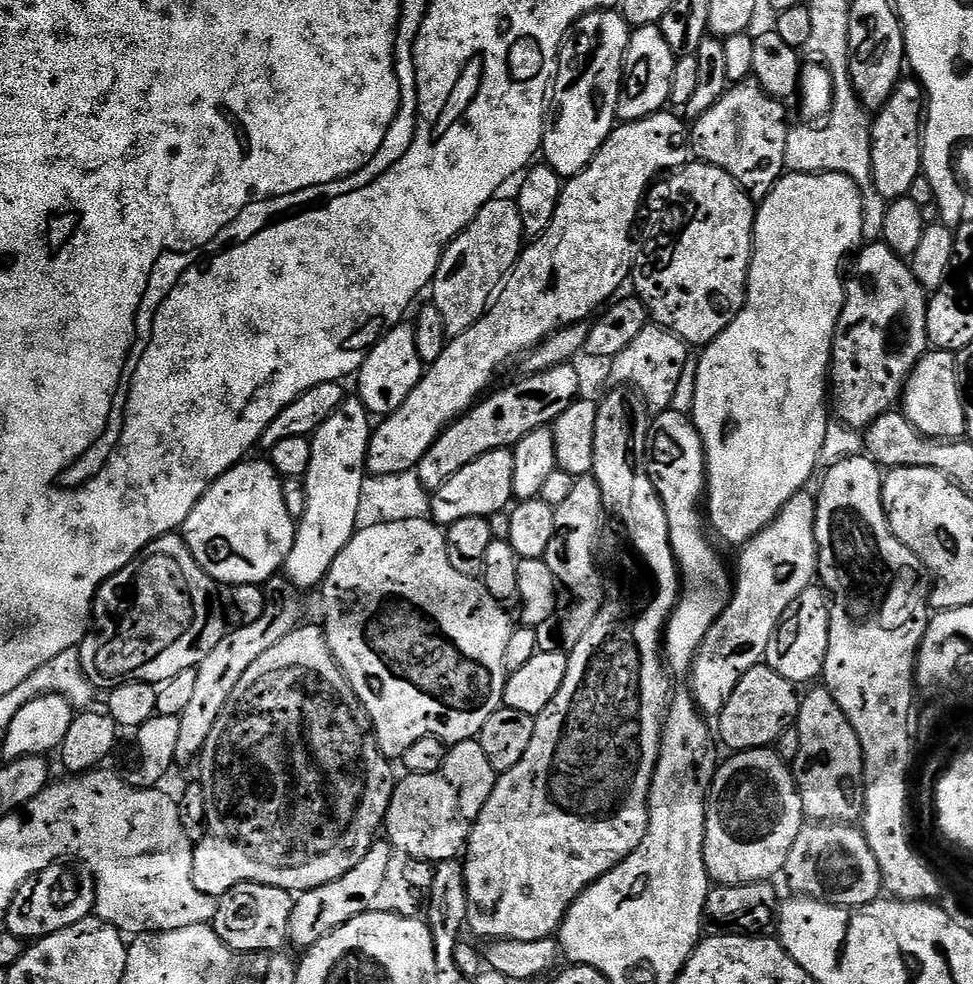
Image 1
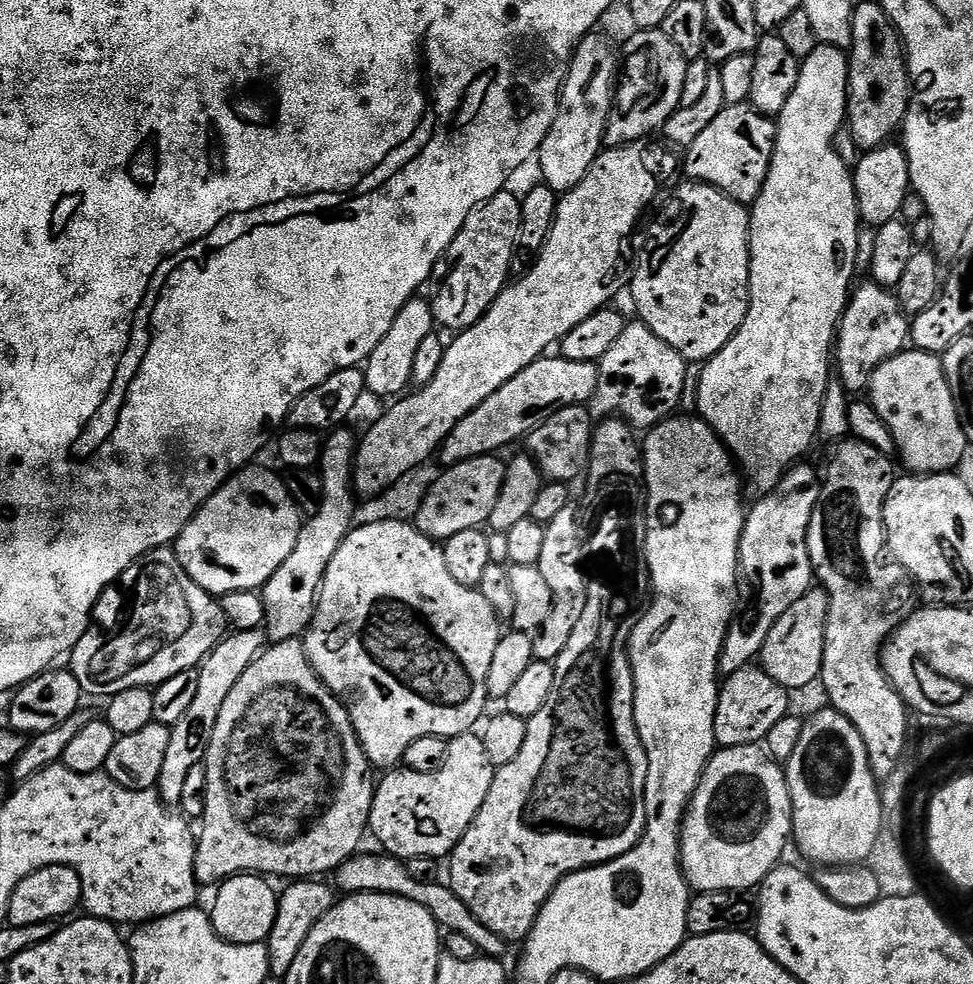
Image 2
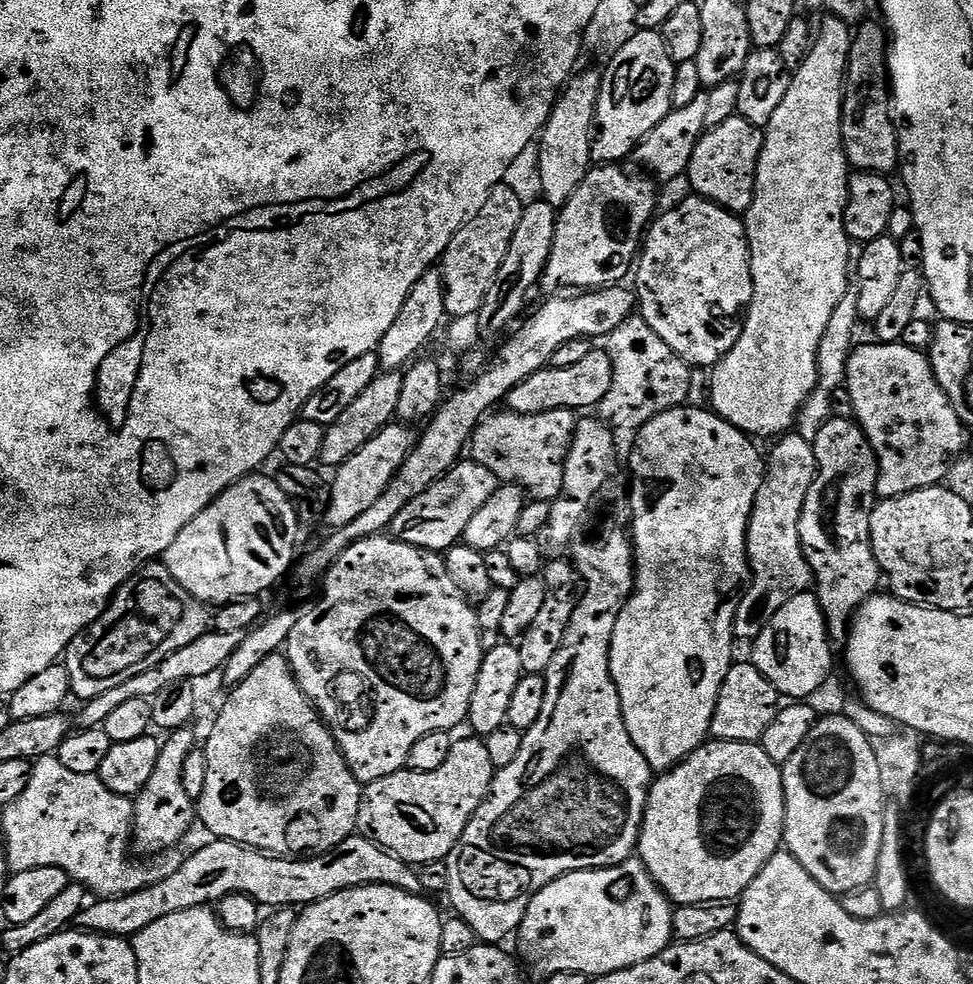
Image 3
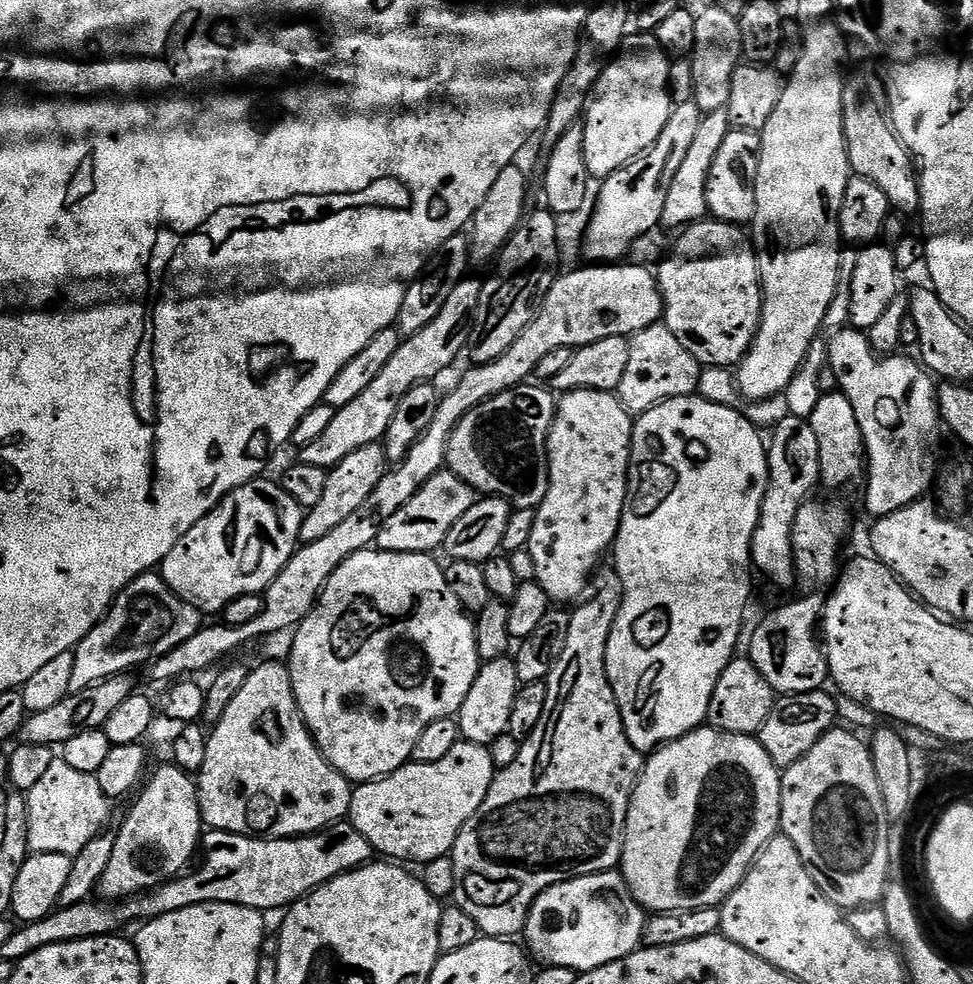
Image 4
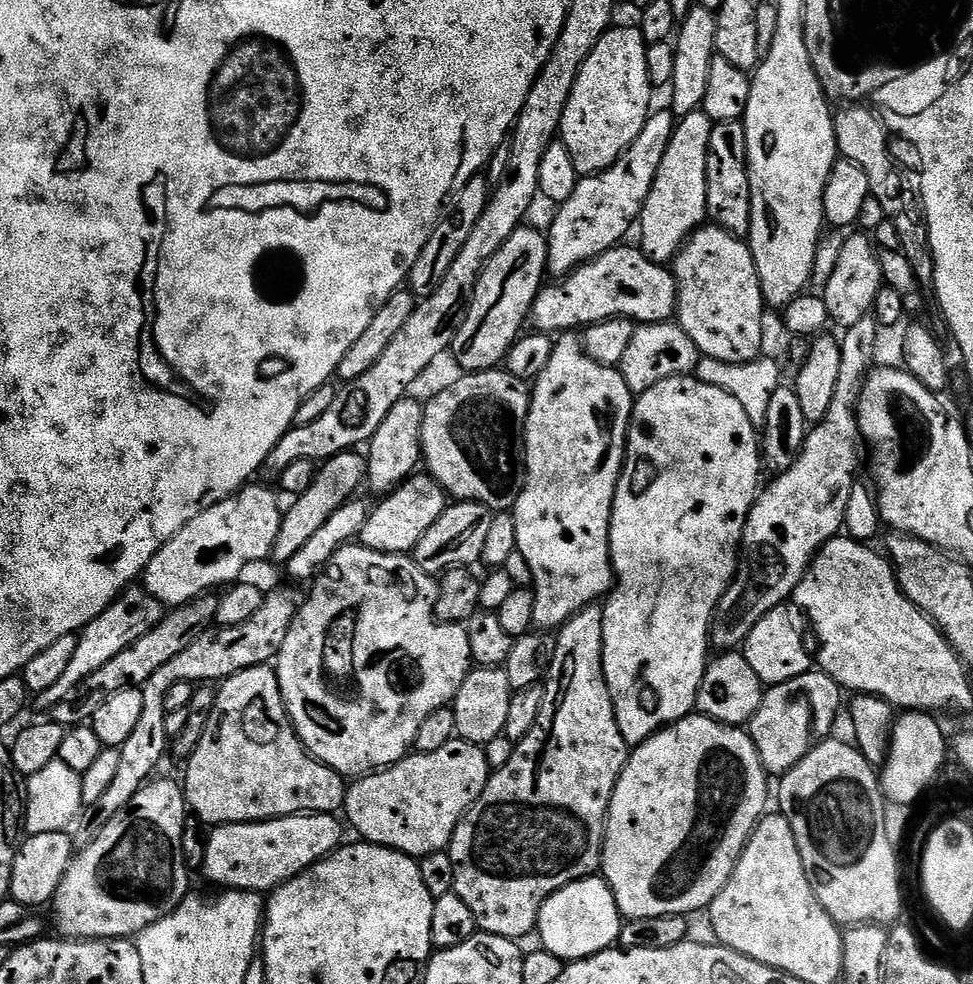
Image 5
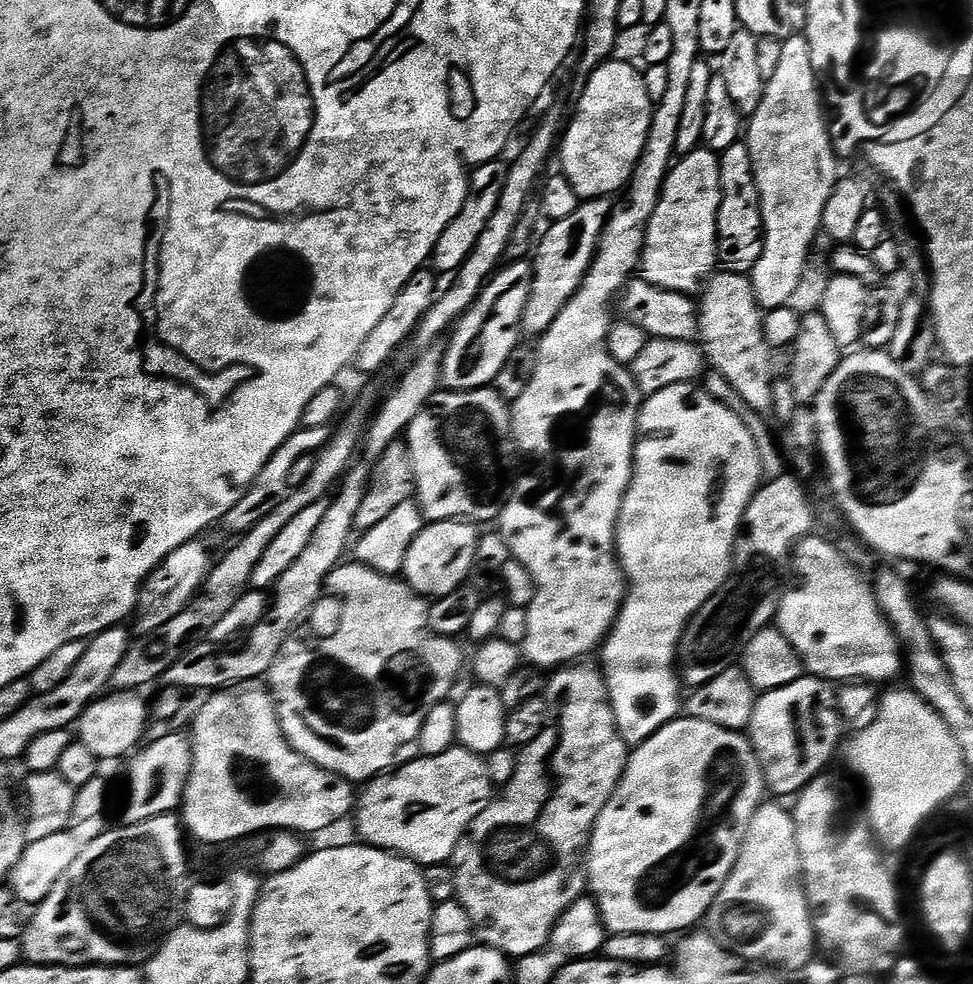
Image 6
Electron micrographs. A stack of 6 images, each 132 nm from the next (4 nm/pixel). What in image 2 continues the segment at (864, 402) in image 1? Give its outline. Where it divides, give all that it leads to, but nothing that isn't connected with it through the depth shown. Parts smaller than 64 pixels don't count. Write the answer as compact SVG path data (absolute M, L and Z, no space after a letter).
M867 283L849 295L834 341L834 372L849 394L863 393L872 381L874 370L910 344L910 320L901 312L895 295L878 283Z

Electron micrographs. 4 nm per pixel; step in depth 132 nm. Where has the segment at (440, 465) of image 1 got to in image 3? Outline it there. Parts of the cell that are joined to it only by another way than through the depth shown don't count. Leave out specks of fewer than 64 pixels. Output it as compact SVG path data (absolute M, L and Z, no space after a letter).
M593 350L575 366L561 368L549 366L530 374L526 382L518 382L518 386L510 390L506 404L511 411L523 416L563 408L595 409L602 402L602 398L606 398L606 393L610 390L610 382L614 382L614 362L610 360L610 354L606 350Z

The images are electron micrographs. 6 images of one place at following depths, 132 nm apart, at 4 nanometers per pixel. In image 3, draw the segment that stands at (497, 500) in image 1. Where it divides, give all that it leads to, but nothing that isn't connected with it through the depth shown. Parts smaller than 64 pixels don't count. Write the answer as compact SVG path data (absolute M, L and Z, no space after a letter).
M471 458L461 459L443 478L434 482L426 494L418 494L410 506L399 512L392 523L391 535L404 544L443 554L463 541L470 518L486 506L490 494L494 494L497 487L496 475L485 464L477 464Z

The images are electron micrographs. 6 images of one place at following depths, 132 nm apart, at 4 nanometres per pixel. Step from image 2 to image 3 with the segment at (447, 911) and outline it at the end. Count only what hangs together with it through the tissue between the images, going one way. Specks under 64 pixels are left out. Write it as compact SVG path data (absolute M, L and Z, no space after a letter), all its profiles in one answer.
M359 834L346 837L337 848L333 848L330 852L309 854L303 858L274 856L262 852L258 848L249 848L248 845L239 844L233 840L212 838L209 841L209 844L202 845L197 852L191 853L189 851L185 855L182 866L178 866L178 870L174 870L174 874L170 874L170 878L125 896L93 899L78 914L78 918L74 921L75 927L102 936L134 938L142 930L146 930L146 926L158 922L158 918L166 918L166 914L178 914L182 910L202 908L211 905L213 902L218 902L221 898L230 894L251 896L257 904L271 910L273 908L316 904L319 900L330 898L347 888L361 888L367 884L389 884L395 888L401 888L403 892L414 892L417 894L424 892L422 882L418 882L416 868L413 865L407 864L402 858L398 858L393 852L383 848L381 844L376 844L374 841L368 840Z

